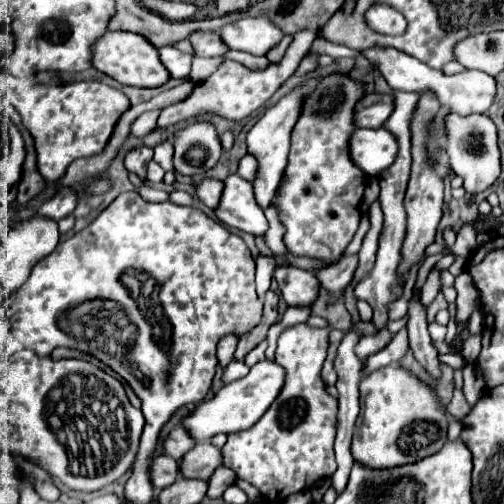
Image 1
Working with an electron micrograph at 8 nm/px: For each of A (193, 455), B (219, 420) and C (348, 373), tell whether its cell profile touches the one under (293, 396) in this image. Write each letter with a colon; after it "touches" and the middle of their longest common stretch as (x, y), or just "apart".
A: touches (222, 456)
B: touches (271, 403)
C: touches (335, 437)

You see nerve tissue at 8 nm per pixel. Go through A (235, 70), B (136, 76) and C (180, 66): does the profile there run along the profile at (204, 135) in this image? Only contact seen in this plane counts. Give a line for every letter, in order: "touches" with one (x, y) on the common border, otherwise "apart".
A: touches (186, 122)
B: apart
C: apart

